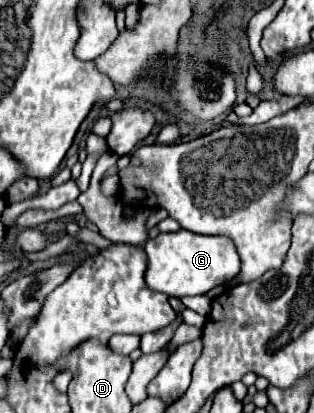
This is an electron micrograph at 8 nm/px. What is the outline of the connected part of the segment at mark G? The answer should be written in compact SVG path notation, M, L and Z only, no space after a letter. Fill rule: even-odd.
M185 229L175 233L159 233L155 239L147 241L145 253L149 267L145 281L153 291L163 291L169 297L185 295L205 295L213 287L227 285L241 269L239 253L235 253L235 243L221 235L197 235Z

